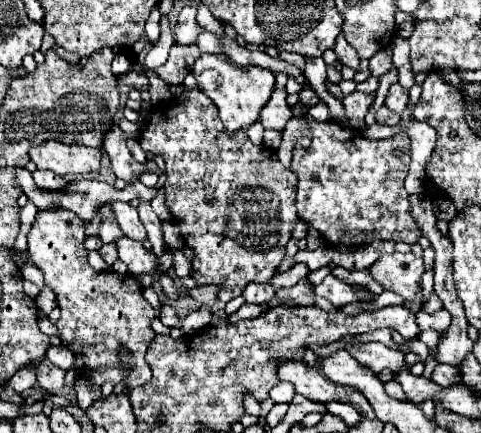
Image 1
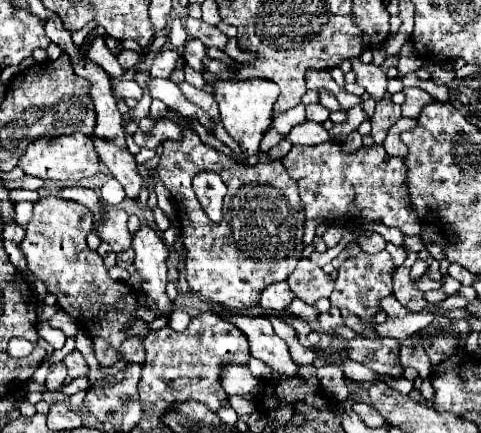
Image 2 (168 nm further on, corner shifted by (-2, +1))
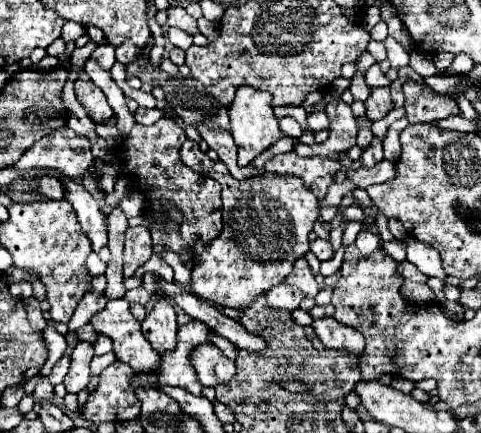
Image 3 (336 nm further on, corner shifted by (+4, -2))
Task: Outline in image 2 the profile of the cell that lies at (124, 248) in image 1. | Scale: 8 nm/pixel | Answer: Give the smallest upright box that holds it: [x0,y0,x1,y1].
[96,208,130,252]

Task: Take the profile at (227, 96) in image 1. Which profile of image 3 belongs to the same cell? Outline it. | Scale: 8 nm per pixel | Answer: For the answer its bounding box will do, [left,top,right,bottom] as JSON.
[228,87,282,167]

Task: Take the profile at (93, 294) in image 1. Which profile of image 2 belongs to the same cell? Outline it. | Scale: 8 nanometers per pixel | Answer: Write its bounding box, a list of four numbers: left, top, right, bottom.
[20,196,150,368]

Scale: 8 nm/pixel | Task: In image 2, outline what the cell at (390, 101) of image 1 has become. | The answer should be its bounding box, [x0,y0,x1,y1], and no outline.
[402,88,432,118]

